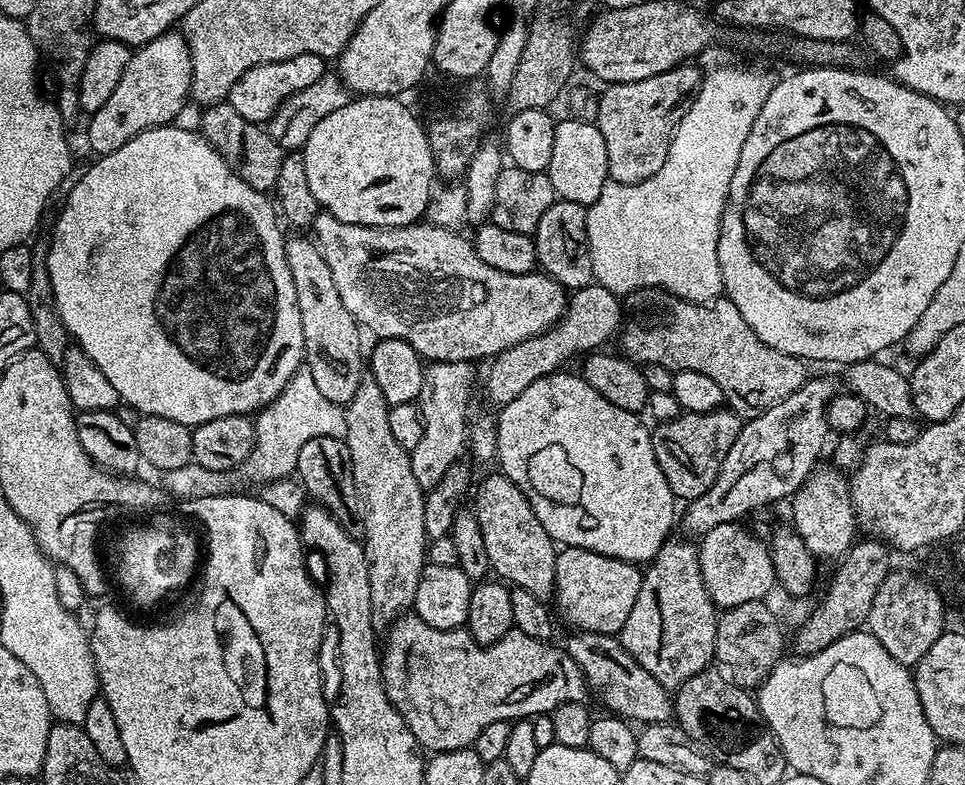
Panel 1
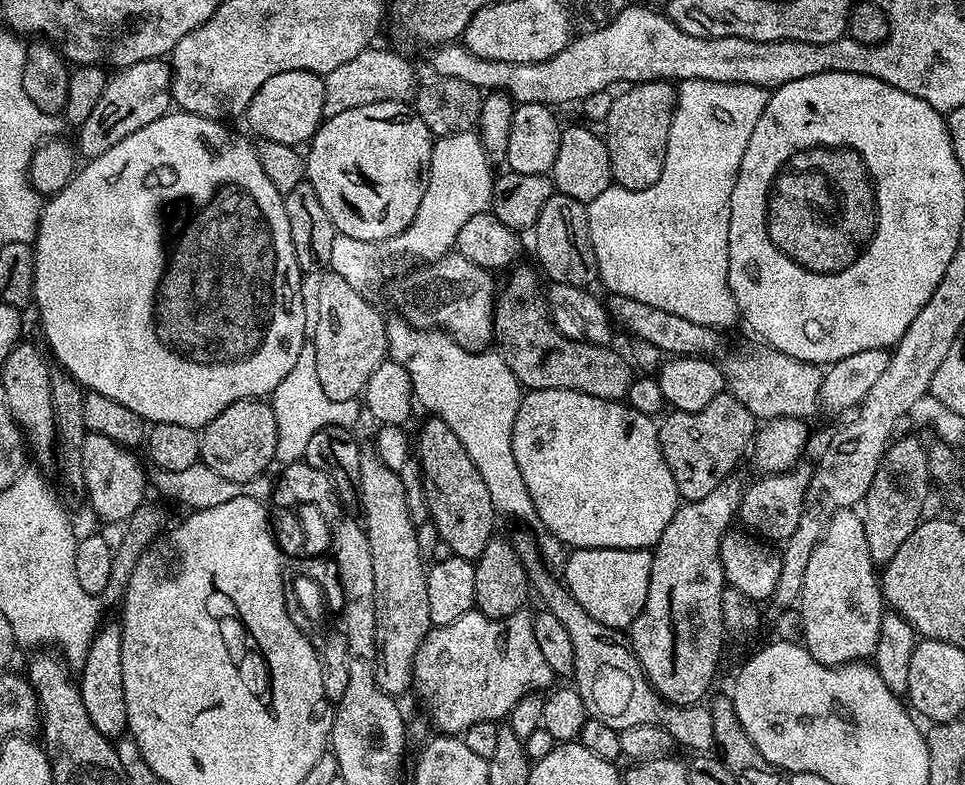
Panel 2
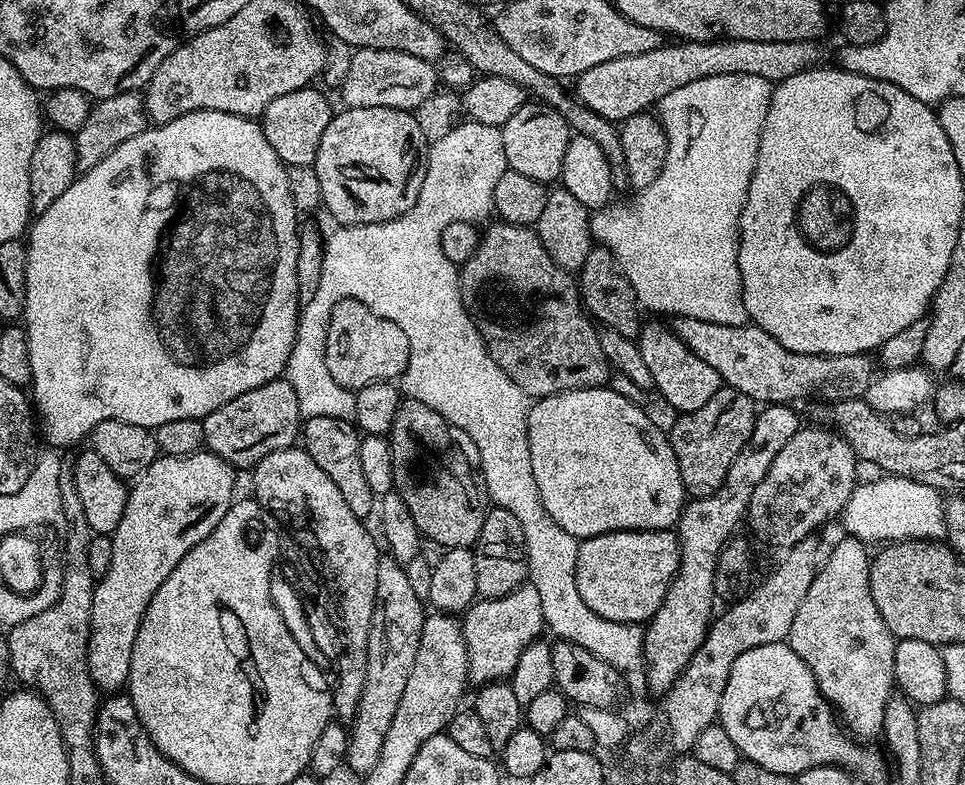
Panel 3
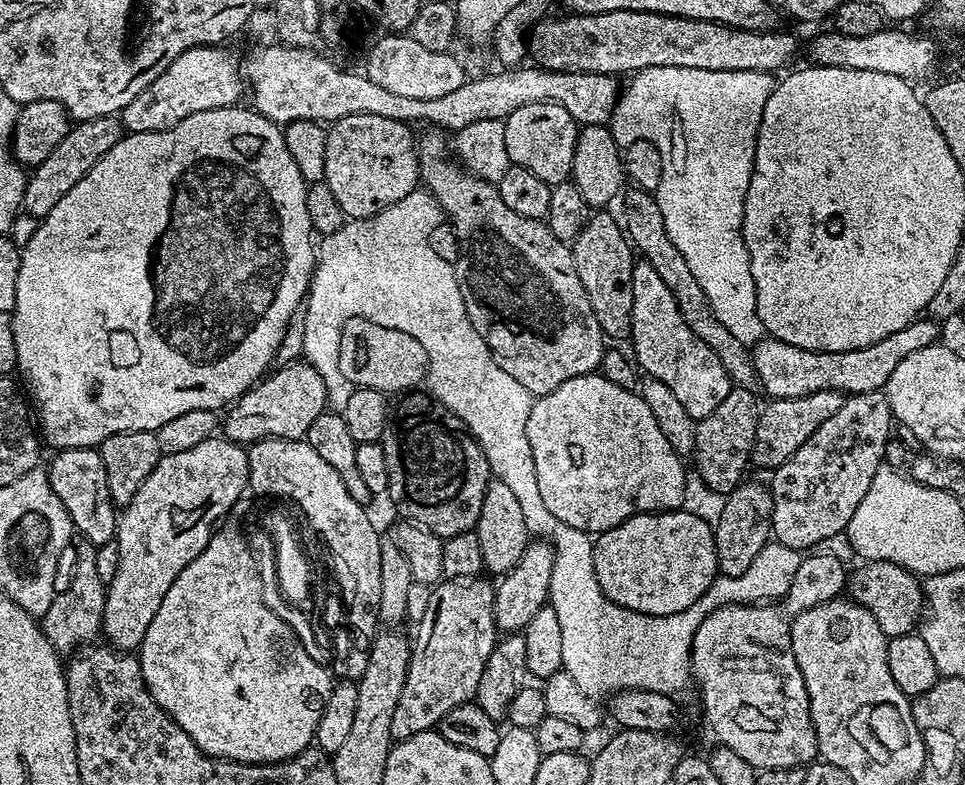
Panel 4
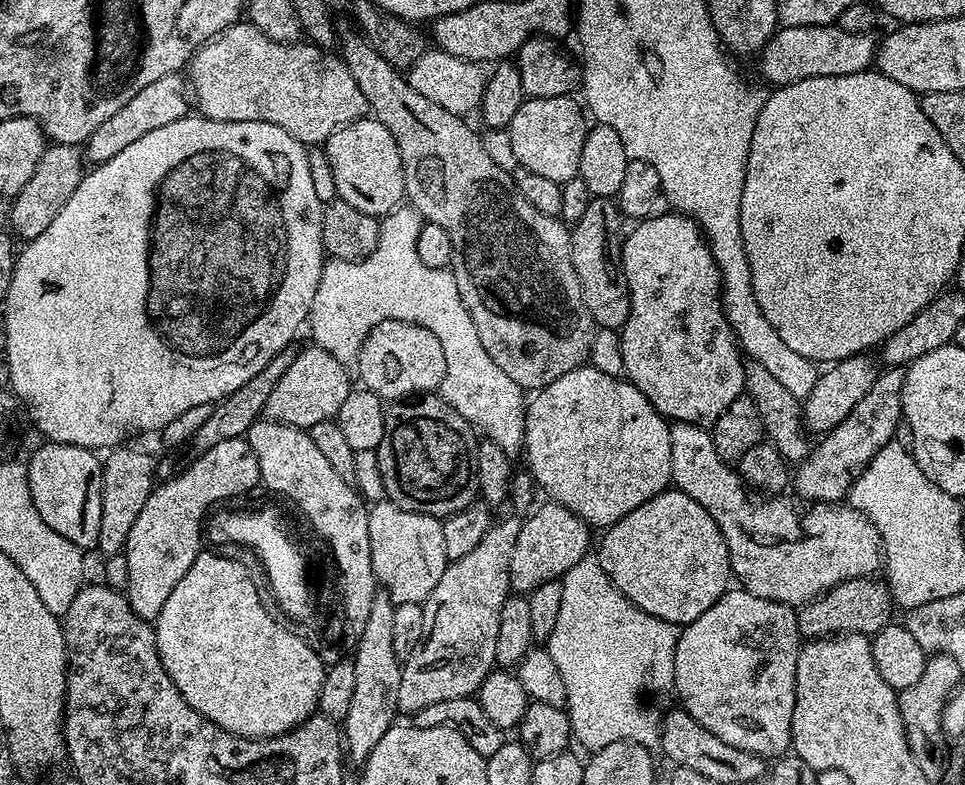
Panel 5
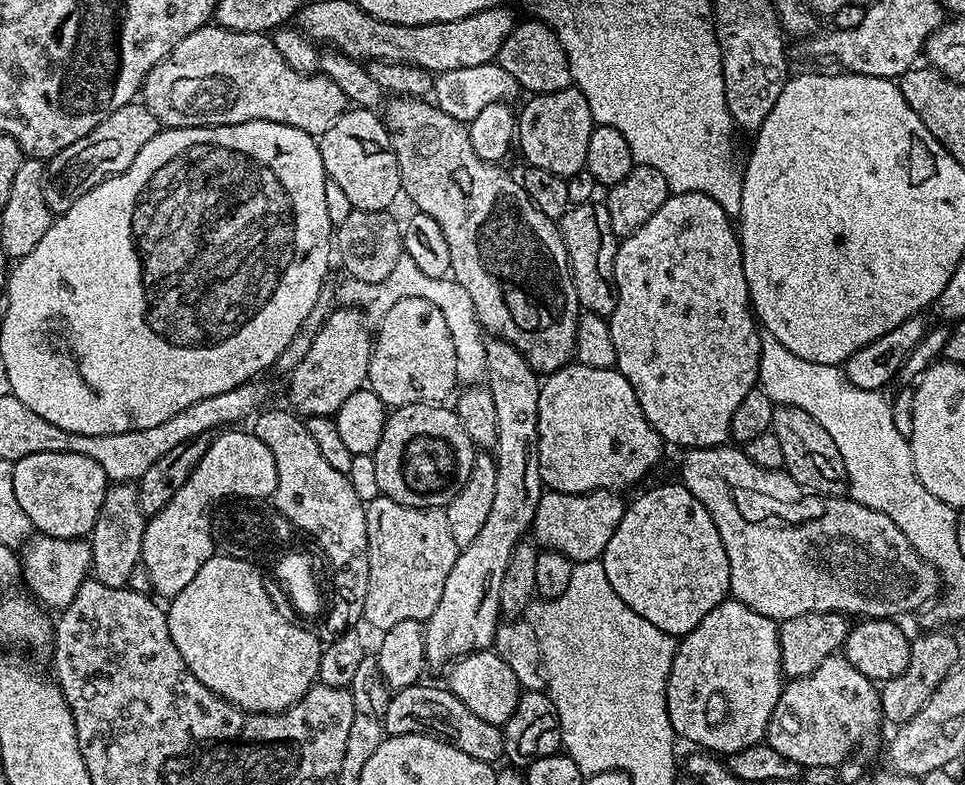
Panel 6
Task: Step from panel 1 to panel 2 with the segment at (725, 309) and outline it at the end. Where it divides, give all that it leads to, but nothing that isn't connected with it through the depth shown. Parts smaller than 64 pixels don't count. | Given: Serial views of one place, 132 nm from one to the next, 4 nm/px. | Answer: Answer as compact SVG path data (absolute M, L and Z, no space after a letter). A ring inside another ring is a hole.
M761 347L761 352L736 352L722 360L727 391L731 392L757 421L778 418L807 421L821 411L820 387L824 372L817 365L806 364L782 354L777 348Z

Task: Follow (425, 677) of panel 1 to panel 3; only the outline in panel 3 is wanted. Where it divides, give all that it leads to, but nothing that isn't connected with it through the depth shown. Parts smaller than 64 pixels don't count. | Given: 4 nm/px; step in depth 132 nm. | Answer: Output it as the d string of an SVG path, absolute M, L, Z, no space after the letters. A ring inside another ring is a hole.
M525 582L502 598L477 599L476 603L463 613L462 627L464 645L468 651L469 681L476 686L503 681L518 665L518 658L526 646L530 646L532 641L545 631L542 598L538 598L538 590L534 590L531 582Z

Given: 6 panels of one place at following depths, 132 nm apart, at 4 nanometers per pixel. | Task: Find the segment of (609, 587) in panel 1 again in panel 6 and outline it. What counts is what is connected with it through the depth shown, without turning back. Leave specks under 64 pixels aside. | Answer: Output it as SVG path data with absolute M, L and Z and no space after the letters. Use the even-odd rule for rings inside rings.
M675 483L660 484L657 488L652 488L649 492L642 493L633 504L631 501L625 507L622 514L622 522L618 522L618 530L614 530L614 535L611 536L610 542L606 542L602 563L606 570L606 578L610 578L610 586L614 586L614 594L618 594L618 598L622 598L622 602L626 602L626 606L630 606L630 610L634 610L634 614L642 614L642 618L646 618L646 622L658 626L658 630L662 630L671 636L682 638L686 633L692 632L694 626L698 626L698 622L702 622L702 618L706 618L706 614L710 614L710 610L714 610L714 606L721 604L729 595L730 562L726 554L726 546L722 546L722 538L718 534L718 526L714 526L714 518L710 518L706 506L702 506L702 502L698 502L698 498L694 498L694 494L690 494L690 490L686 490L683 483Z

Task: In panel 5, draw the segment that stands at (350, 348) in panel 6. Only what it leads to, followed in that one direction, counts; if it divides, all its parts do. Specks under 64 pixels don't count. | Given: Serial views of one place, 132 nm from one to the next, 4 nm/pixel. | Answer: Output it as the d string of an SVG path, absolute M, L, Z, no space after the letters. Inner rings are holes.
M315 346L301 347L290 370L278 378L278 386L274 386L263 415L279 424L289 424L305 430L318 426L318 422L335 418L338 410L342 410L342 402L346 402L346 394L354 387L353 381L348 381L348 372L346 365L338 362L334 354Z

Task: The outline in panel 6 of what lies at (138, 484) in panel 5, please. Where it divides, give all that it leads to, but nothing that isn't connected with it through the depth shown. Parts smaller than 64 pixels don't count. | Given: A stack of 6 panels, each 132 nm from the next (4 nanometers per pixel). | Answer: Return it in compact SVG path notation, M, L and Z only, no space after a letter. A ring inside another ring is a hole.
M116 482L109 487L106 498L102 498L102 510L98 510L98 518L92 527L90 543L92 546L91 575L98 582L111 588L123 588L128 580L137 575L140 555L142 554L142 538L146 518L142 514L142 506L138 506L136 484L132 482Z

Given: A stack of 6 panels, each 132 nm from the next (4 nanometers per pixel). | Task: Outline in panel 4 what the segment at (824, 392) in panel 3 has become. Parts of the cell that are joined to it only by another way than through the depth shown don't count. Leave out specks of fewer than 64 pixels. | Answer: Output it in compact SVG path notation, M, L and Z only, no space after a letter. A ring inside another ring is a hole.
M917 318L910 326L902 326L898 334L874 342L874 346L862 346L862 350L842 350L841 352L819 352L802 350L790 346L781 340L765 338L759 340L751 349L754 370L759 387L764 387L765 397L781 400L782 398L802 398L822 390L839 392L848 396L879 392L885 387L890 374L910 354L937 343L941 325L931 318Z

